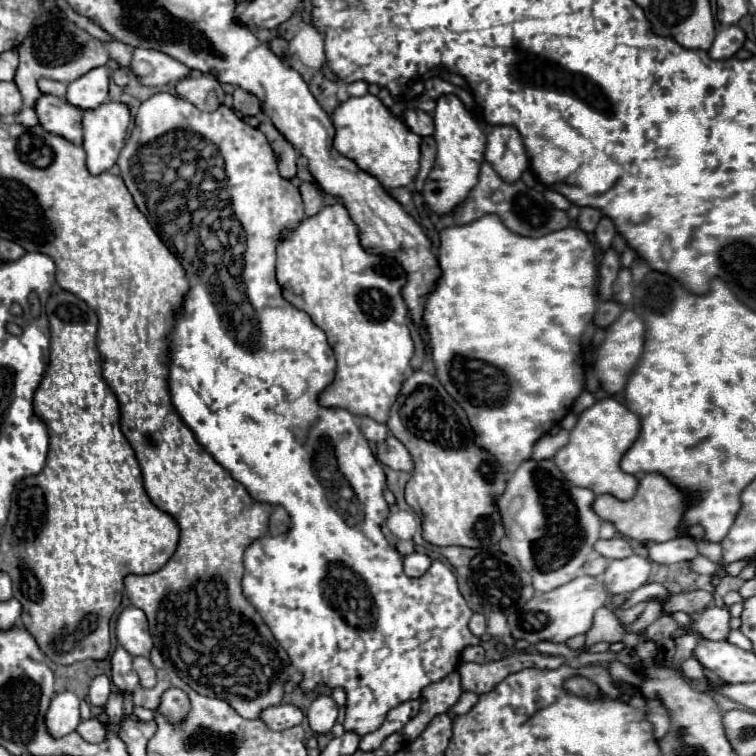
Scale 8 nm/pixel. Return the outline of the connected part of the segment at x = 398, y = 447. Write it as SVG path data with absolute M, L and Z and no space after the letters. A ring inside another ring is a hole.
M389 436L385 442L381 442L377 446L377 458L381 464L385 464L393 470L405 470L405 472L413 470L411 454L395 436Z

